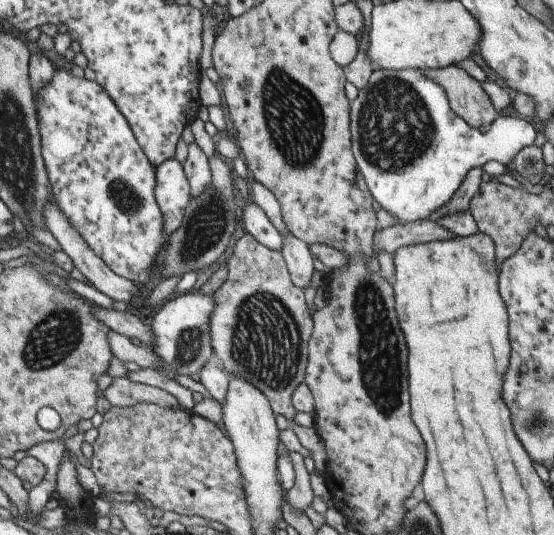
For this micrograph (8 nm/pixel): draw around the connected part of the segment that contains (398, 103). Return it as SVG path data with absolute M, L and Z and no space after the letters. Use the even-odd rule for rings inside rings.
M380 69L373 70L369 83L359 90L357 99L351 102L350 107L350 135L352 141L352 152L358 165L358 169L365 178L365 183L368 185L371 195L375 201L381 205L381 207L389 214L395 217L395 221L399 221L401 225L409 225L409 223L415 223L415 221L431 220L433 214L437 211L441 211L441 207L445 207L449 203L449 199L453 199L453 194L461 183L465 181L467 173L475 167L481 169L487 161L499 161L505 166L510 166L513 158L521 149L533 146L537 137L537 131L535 131L533 125L524 119L519 117L503 116L498 115L495 121L491 124L490 130L483 134L478 128L471 127L463 118L460 118L450 106L450 101L445 95L445 91L435 83L432 79L429 79L428 75L423 73L420 69L402 69L402 70L391 70L391 69Z

